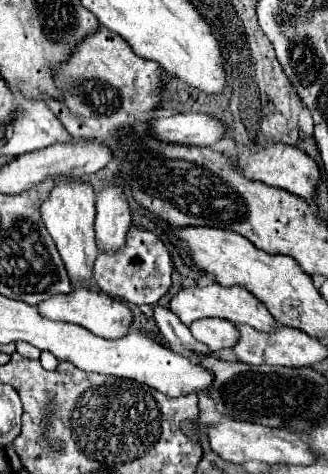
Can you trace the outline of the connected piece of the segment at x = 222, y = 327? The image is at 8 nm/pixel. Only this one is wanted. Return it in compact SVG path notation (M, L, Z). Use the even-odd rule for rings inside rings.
M218 318L196 320L194 324L190 324L190 332L198 342L206 344L212 352L234 346L234 340L238 338L234 324L230 324L228 320L218 320Z

